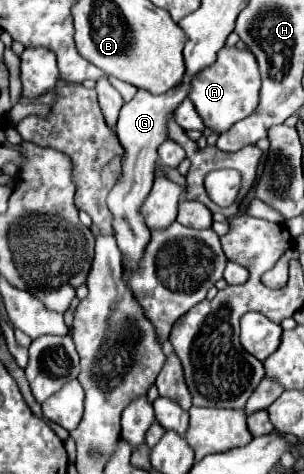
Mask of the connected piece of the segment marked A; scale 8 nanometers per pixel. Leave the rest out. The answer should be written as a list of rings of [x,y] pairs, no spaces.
[[[222,48],[218,52],[218,58],[208,68],[200,70],[190,80],[188,98],[192,100],[196,112],[204,120],[208,128],[212,128],[216,134],[226,132],[232,124],[252,114],[258,102],[260,92],[260,74],[256,66],[256,58],[250,50],[238,50],[238,48]]]

